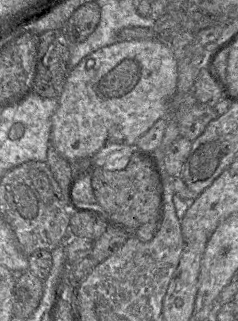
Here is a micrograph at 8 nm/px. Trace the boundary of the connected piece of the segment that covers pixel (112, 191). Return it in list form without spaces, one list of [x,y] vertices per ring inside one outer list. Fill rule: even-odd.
[[[131,156],[122,169],[105,169],[95,166],[92,171],[92,187],[100,209],[115,223],[148,242],[155,236],[158,222],[159,192],[157,176],[146,159]]]

